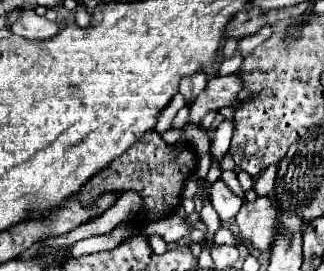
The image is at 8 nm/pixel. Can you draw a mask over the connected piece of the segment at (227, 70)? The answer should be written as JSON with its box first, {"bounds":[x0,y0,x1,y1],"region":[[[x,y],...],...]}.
{"bounds":[215,52,241,76],"region":[[[235,52],[233,58],[221,62],[221,68],[215,72],[215,76],[219,76],[219,74],[235,74],[239,70],[239,62],[241,62],[241,56],[239,56],[239,52]]]}

